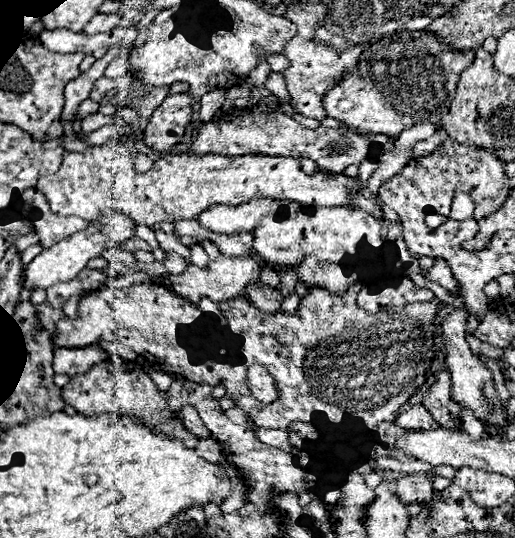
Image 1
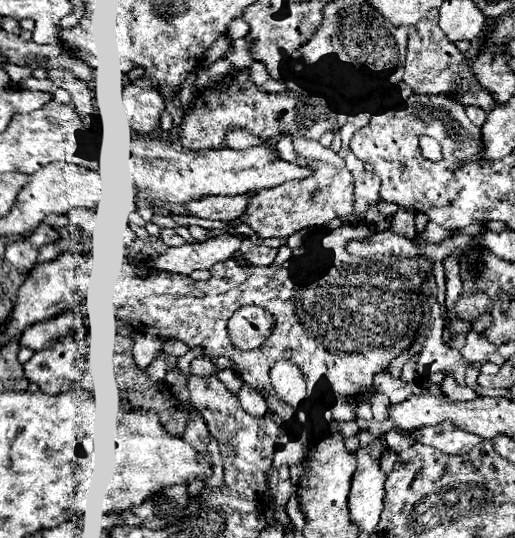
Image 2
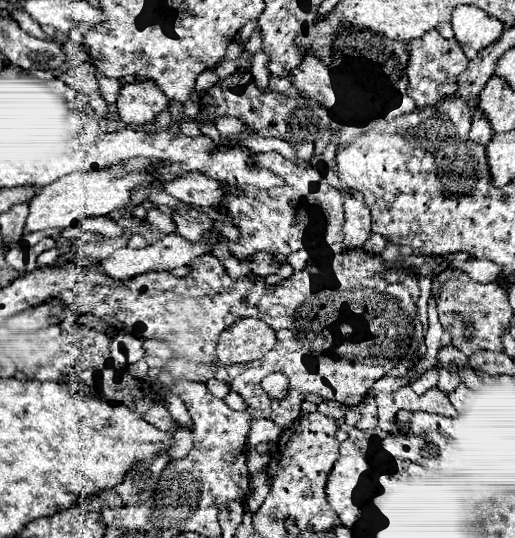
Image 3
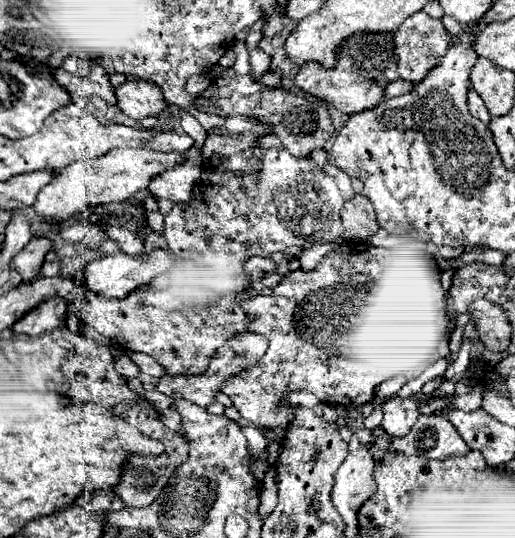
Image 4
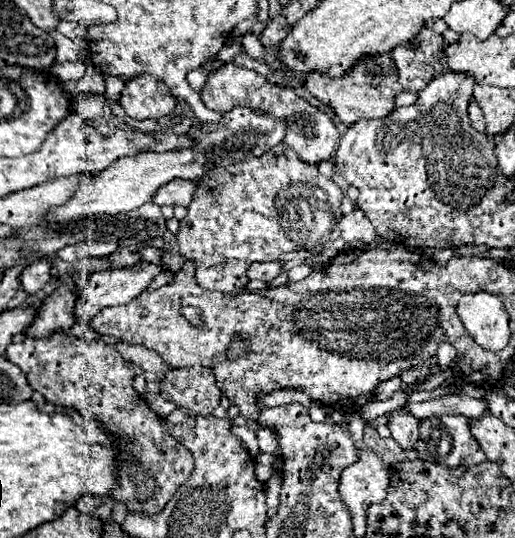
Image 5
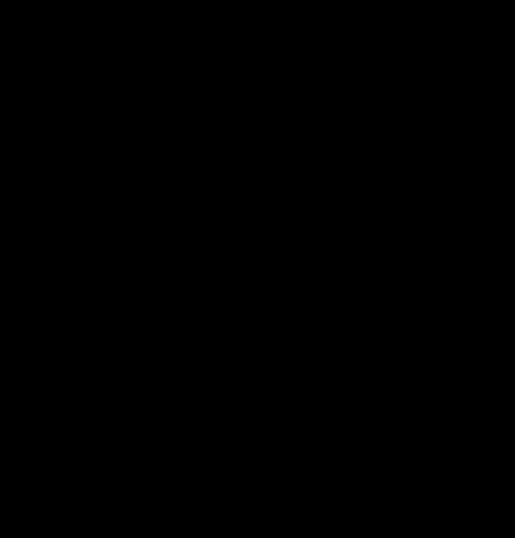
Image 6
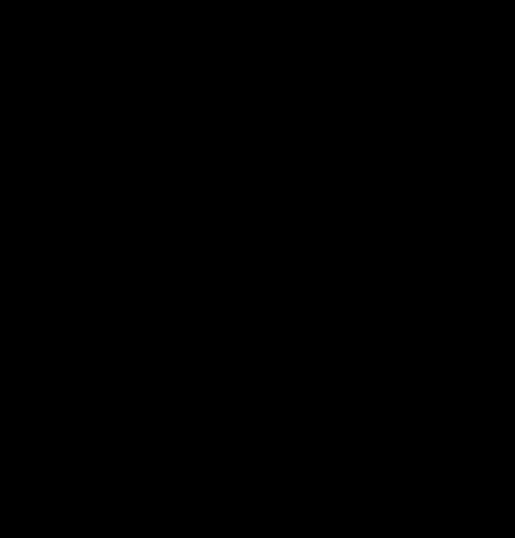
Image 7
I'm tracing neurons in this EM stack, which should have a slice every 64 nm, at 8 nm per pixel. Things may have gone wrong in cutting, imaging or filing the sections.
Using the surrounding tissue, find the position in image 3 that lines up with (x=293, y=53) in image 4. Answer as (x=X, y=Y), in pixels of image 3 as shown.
(x=297, y=54)

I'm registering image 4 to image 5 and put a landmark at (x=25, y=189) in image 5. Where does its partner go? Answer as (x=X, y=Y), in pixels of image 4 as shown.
(x=25, y=170)

